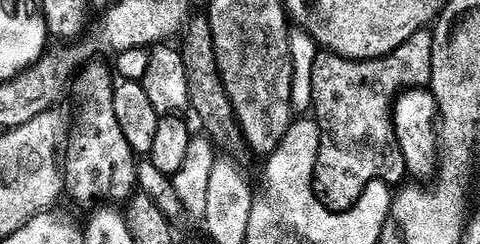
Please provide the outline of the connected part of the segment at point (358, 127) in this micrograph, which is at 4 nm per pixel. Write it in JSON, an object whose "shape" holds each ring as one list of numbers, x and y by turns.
{"shape":[[430,31,414,32,397,50,375,60,350,60,336,52,320,51,312,66,313,118,319,124,319,153,315,163,315,195,326,208,346,210,368,191,367,183,387,164,387,151,393,148,395,129,393,109,395,101,404,92,416,87,415,44,419,44,419,80,423,86,431,83,431,63,433,62,433,38]]}

